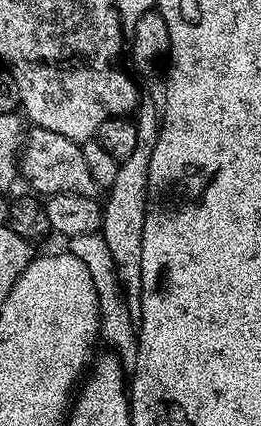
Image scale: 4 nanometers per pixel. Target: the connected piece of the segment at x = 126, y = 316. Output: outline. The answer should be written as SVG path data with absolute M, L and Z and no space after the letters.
M81 234L79 237L68 240L67 246L69 246L67 247L68 252L83 262L87 273L91 276L92 285L99 300L100 338L109 345L108 350L117 356L122 369L126 373L132 373L135 369L135 361L139 361L139 345L137 344L139 324L131 321L131 313L127 309L125 294L119 281L118 271L116 271L116 263L107 243L102 234Z

